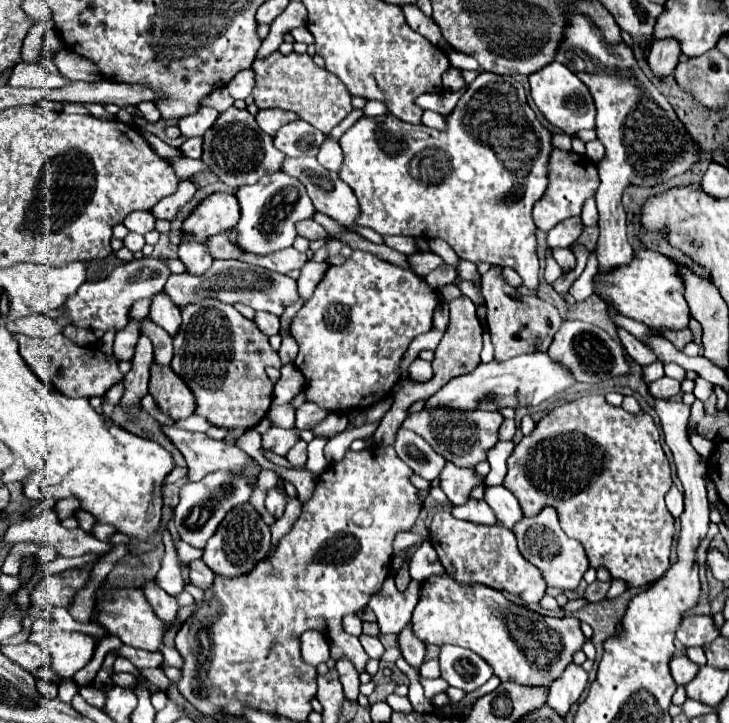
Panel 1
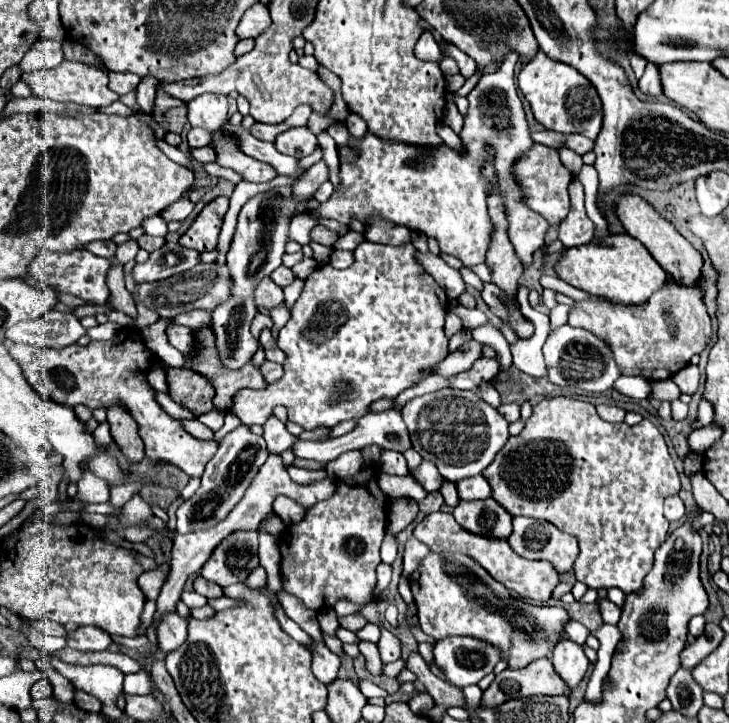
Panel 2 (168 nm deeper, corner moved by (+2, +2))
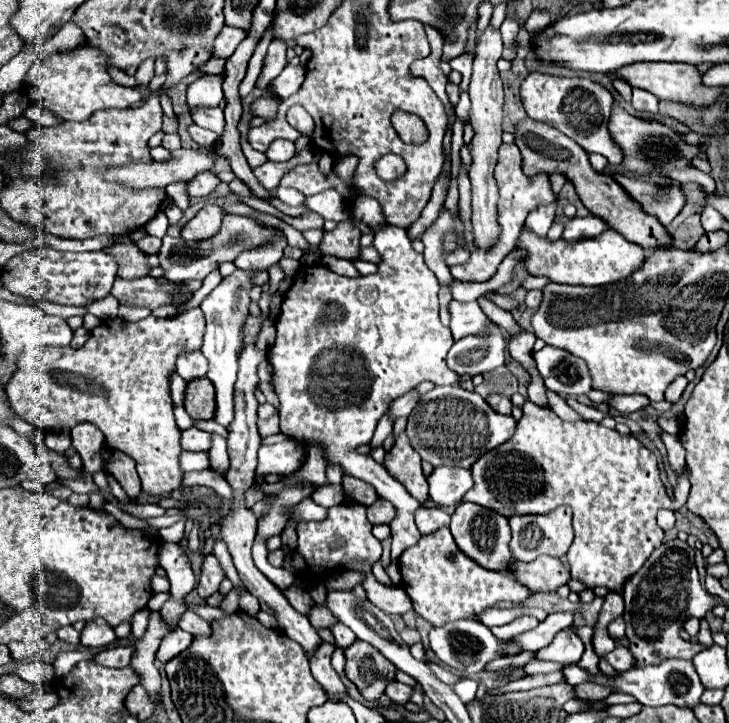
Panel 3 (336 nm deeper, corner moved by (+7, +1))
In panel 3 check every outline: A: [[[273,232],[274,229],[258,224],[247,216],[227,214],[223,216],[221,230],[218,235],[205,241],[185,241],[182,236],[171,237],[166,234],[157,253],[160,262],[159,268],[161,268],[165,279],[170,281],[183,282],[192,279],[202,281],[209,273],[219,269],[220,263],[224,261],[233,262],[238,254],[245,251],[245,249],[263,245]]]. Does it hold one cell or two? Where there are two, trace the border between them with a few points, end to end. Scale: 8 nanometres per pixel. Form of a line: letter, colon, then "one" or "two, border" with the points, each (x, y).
A: one

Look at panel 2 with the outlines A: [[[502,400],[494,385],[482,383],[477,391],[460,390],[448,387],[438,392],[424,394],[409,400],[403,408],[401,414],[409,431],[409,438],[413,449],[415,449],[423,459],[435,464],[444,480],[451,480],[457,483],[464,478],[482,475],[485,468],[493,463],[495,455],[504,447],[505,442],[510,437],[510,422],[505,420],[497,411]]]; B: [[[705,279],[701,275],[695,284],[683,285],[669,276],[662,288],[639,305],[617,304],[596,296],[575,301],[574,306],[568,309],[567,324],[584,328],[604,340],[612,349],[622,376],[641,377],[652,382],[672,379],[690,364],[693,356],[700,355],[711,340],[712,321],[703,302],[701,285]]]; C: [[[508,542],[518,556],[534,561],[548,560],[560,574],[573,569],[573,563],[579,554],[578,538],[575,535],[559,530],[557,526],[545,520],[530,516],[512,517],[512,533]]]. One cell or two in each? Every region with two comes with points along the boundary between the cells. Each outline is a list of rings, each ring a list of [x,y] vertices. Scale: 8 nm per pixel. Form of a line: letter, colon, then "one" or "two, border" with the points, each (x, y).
A: two, border (477, 391), (477, 394), (484, 401), (496, 409)
B: one
C: one

